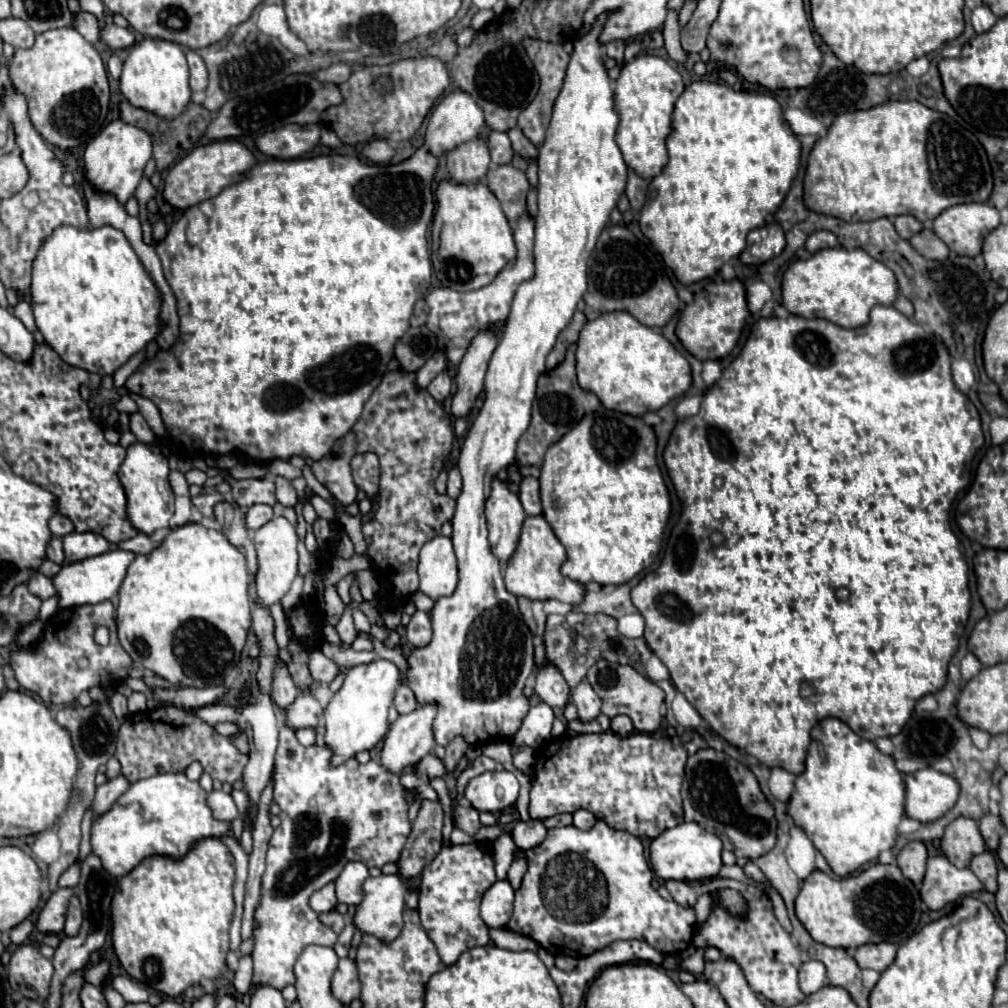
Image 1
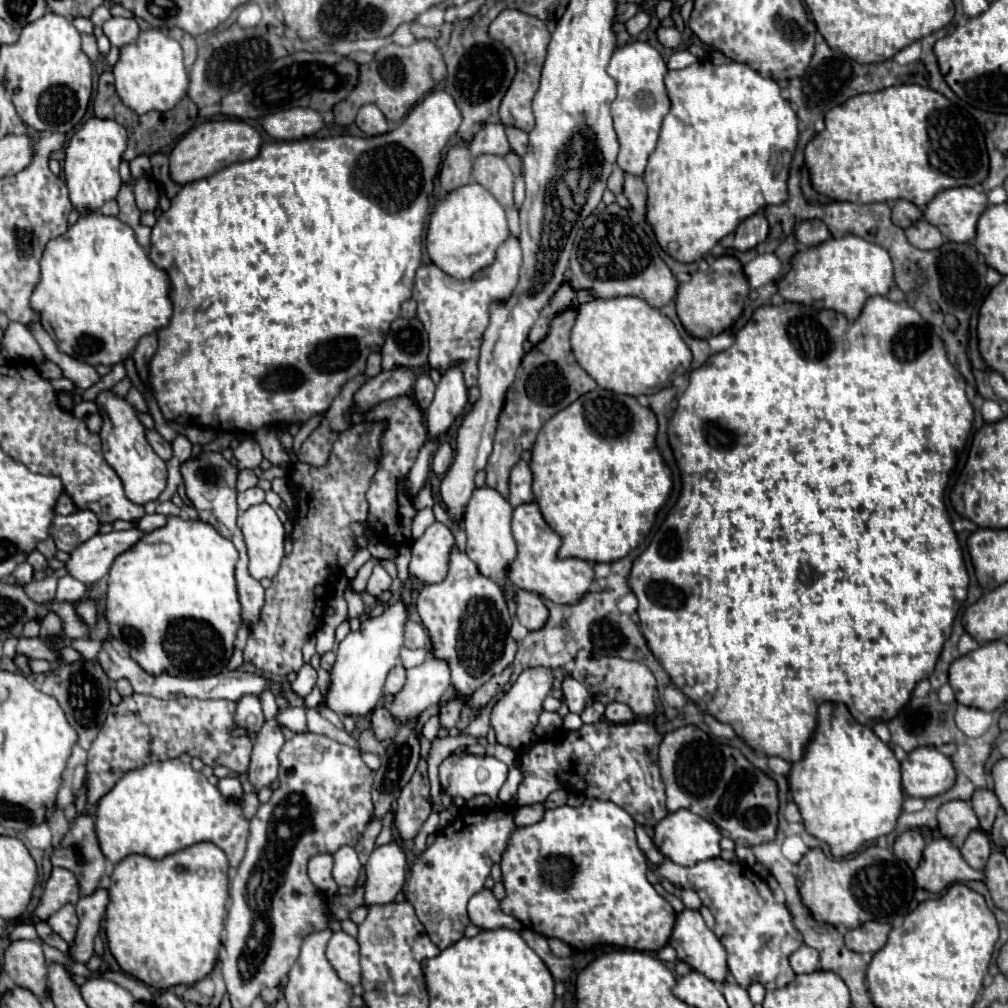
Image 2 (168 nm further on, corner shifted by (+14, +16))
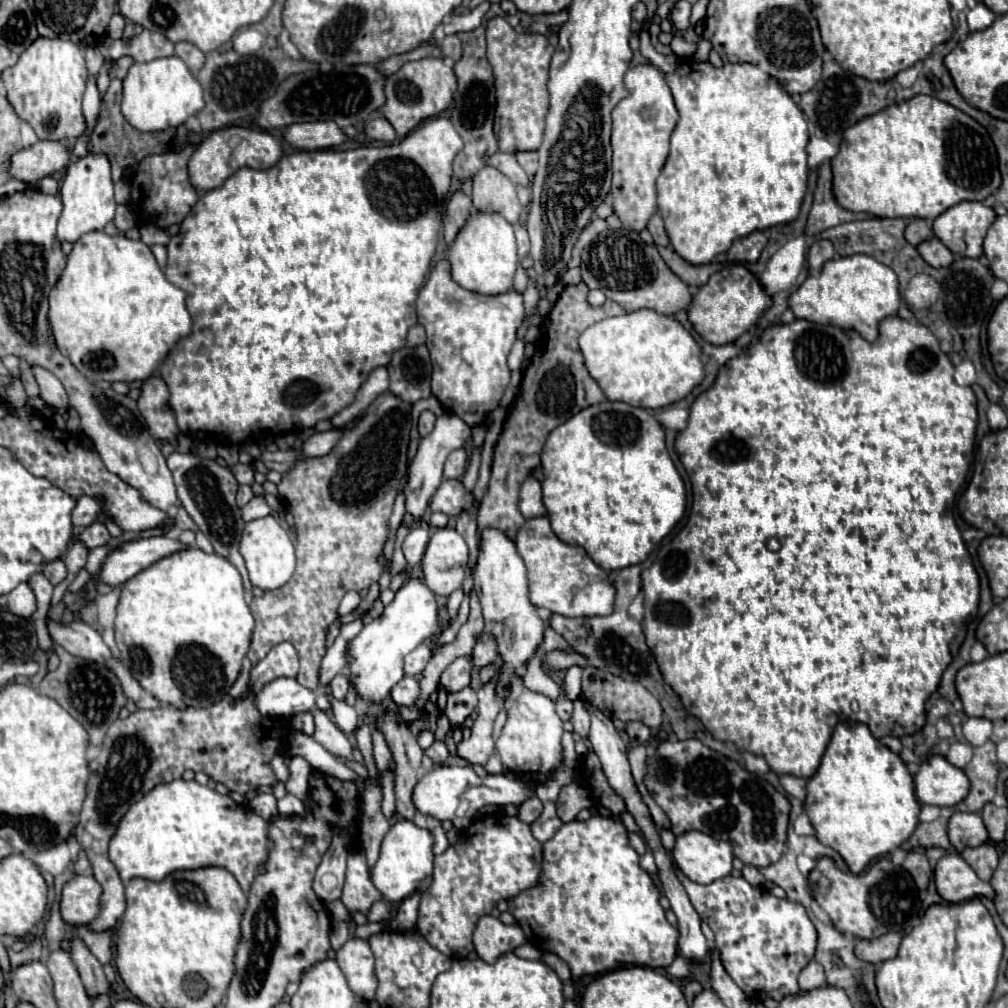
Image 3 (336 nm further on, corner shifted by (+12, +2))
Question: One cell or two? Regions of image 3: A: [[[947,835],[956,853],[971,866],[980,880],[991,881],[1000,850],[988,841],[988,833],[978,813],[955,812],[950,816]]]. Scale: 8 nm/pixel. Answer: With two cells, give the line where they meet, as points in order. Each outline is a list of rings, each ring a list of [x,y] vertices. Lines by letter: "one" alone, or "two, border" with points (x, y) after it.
A: two, border (988, 841), (967, 847), (960, 853)

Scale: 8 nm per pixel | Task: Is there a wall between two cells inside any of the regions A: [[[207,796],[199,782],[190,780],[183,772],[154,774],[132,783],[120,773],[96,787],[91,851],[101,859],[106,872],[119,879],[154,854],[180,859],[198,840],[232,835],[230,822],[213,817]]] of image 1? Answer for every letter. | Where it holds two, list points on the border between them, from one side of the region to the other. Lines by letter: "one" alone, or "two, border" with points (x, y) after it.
A: two, border (129, 782), (126, 789), (112, 804), (101, 814), (93, 818)

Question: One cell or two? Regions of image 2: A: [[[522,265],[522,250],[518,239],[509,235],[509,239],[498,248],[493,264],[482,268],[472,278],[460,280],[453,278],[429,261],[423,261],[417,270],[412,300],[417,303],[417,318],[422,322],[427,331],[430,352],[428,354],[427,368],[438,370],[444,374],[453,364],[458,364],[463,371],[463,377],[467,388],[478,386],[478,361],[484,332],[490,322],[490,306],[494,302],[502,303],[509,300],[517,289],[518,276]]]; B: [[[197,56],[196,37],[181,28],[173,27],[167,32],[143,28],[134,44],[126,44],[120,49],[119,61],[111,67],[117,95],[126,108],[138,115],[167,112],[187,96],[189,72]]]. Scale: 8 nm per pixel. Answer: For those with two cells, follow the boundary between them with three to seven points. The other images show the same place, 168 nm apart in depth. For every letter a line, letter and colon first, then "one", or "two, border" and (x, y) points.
A: one
B: two, border (167, 32), (180, 45), (183, 52), (184, 68), (188, 72)

